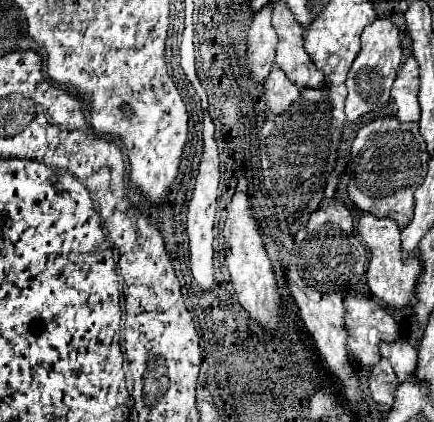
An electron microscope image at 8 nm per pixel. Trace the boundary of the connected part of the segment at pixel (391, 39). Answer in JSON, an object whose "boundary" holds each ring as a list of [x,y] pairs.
{"boundary":[[[386,16],[376,18],[372,24],[368,24],[362,32],[362,48],[348,72],[346,86],[346,118],[348,122],[360,120],[364,114],[380,110],[390,100],[390,88],[394,82],[394,76],[398,72],[398,66],[402,64],[402,42],[400,42],[400,28]]]}

